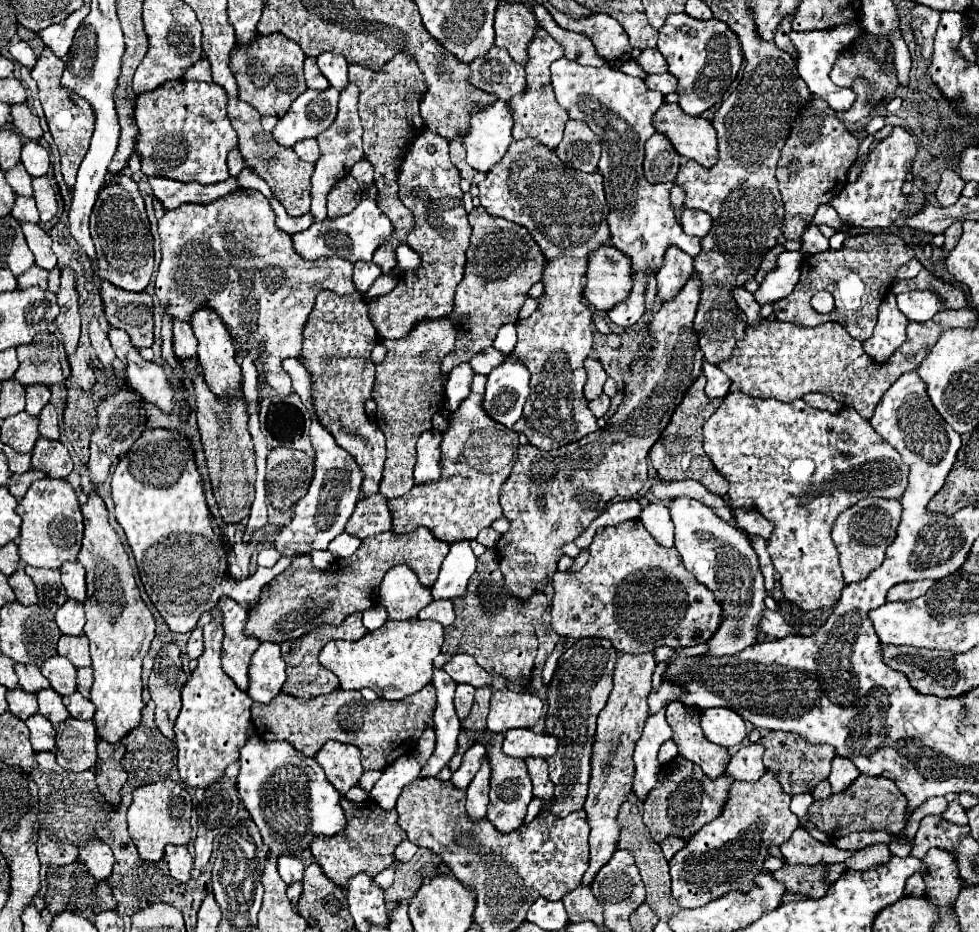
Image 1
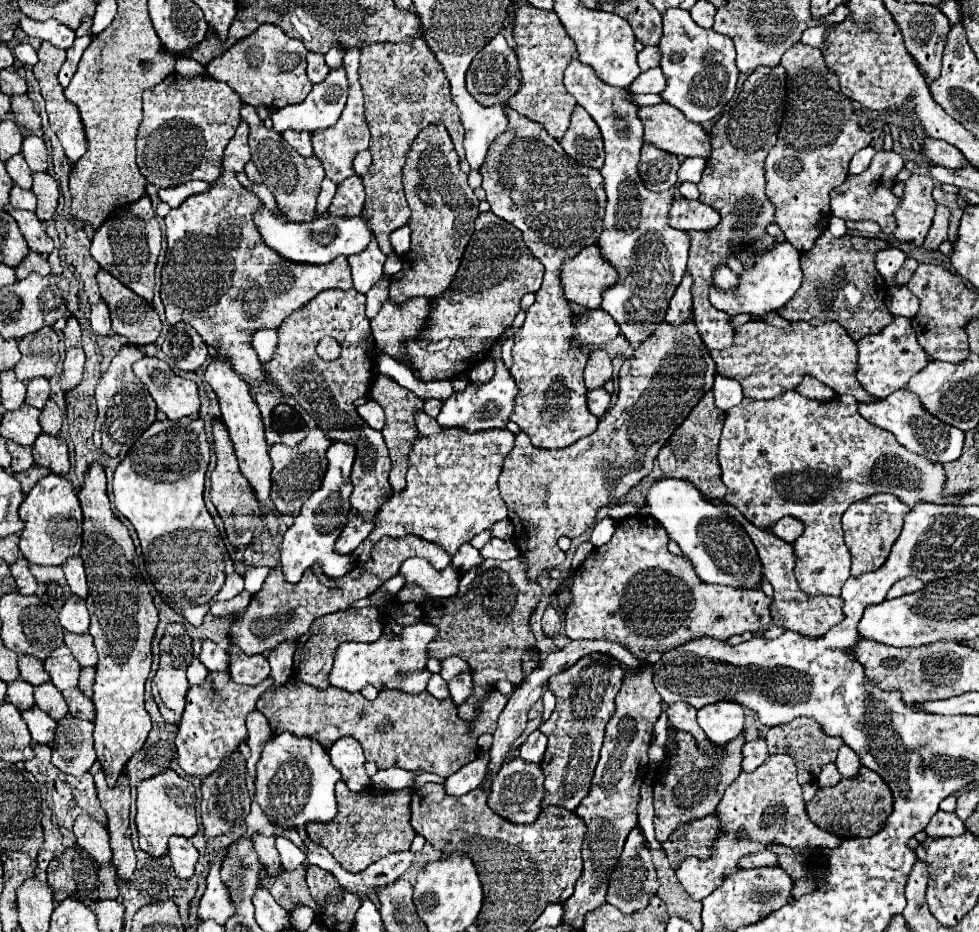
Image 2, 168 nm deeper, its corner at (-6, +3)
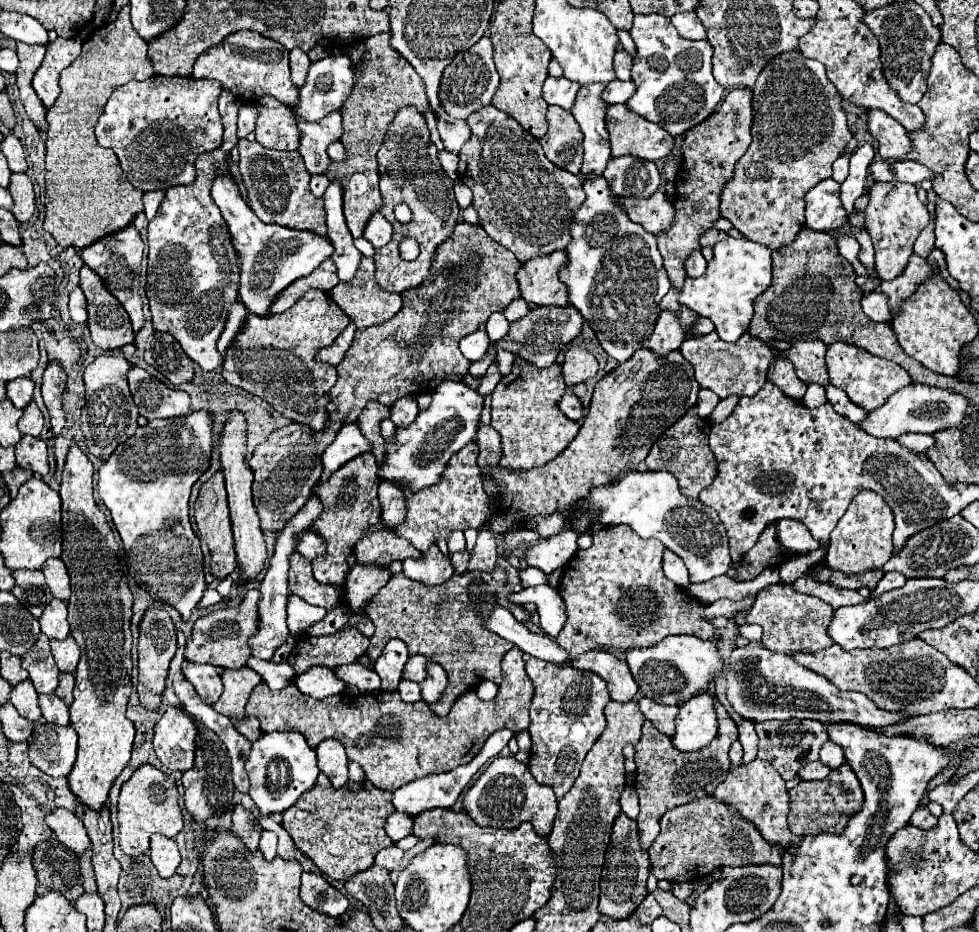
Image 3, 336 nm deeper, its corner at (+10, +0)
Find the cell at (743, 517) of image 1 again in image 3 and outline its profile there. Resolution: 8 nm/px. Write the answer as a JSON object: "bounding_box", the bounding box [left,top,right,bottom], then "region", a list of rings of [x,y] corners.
{"bounding_box":[776,520,820,552],"region":[[[778,520],[776,540],[778,544],[794,552],[810,552],[820,548],[820,542],[812,540],[812,536],[808,534],[808,528],[798,520]]]}

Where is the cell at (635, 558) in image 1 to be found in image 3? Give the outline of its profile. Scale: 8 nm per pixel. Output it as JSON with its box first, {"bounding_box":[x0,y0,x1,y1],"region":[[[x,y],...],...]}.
{"bounding_box":[556,526,752,656],"region":[[[628,526],[602,528],[592,538],[594,544],[588,550],[578,550],[564,566],[564,576],[558,584],[568,618],[556,642],[570,656],[592,648],[650,648],[668,634],[692,634],[702,640],[712,640],[716,638],[714,618],[726,616],[734,620],[738,612],[746,612],[752,606],[752,598],[738,602],[720,598],[712,604],[692,598],[684,588],[664,576],[664,544],[660,540],[644,540]]]}

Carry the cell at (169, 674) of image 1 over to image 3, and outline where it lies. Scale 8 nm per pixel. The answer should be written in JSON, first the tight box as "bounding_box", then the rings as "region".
{"bounding_box":[138,608,176,710],"region":[[[150,608],[140,622],[140,644],[138,644],[138,696],[140,704],[148,710],[158,710],[162,692],[166,690],[168,664],[176,652],[176,630],[166,610]]]}

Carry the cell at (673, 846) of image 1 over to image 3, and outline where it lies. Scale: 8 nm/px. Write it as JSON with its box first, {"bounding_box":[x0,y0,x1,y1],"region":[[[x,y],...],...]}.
{"bounding_box":[648,796,784,882],"region":[[[704,796],[692,804],[668,810],[660,818],[660,834],[648,850],[654,874],[658,880],[684,882],[702,880],[716,866],[746,866],[746,864],[772,864],[782,866],[784,850],[770,846],[754,824],[744,822],[732,808],[716,802],[714,796]]]}

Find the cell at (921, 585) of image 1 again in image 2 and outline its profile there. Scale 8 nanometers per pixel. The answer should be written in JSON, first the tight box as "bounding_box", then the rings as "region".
{"bounding_box":[888,577,924,599],"region":[[[906,577],[906,579],[900,579],[892,585],[892,589],[888,591],[888,599],[894,599],[894,597],[902,597],[902,595],[908,595],[908,593],[916,593],[924,587],[924,583],[916,577]]]}

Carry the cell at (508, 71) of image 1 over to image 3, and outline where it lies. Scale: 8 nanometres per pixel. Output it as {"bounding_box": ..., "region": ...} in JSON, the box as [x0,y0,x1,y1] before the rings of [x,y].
{"bounding_box":[440,36,500,120],"region":[[[482,36],[476,46],[468,48],[466,52],[458,52],[454,62],[444,70],[442,84],[440,84],[440,100],[442,100],[444,110],[452,118],[464,120],[466,116],[474,114],[476,110],[480,110],[482,106],[488,106],[492,102],[492,96],[494,96],[498,84],[500,84],[500,80],[498,80],[498,72],[494,68],[494,60],[492,60],[492,42],[488,36]]]}

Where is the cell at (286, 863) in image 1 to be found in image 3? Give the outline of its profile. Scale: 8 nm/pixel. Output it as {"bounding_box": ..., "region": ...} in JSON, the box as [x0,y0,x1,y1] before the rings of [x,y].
{"bounding_box":[260,832,276,860],"region":[[[264,832],[260,838],[260,852],[264,860],[274,860],[276,858],[276,834],[274,832]]]}

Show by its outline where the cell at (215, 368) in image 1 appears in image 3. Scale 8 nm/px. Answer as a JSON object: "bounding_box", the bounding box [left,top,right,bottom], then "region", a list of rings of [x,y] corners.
{"bounding_box":[220,410,266,580],"region":[[[240,410],[226,412],[226,422],[220,434],[220,462],[222,472],[226,478],[226,490],[228,490],[228,506],[230,506],[230,518],[232,518],[232,530],[234,530],[234,548],[238,556],[238,564],[242,568],[242,580],[252,580],[258,576],[266,562],[266,544],[260,528],[260,520],[256,516],[256,508],[252,502],[252,468],[246,464],[246,422],[244,414]]]}

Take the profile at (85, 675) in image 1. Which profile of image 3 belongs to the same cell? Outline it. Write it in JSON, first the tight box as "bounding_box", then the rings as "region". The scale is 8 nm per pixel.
{"bounding_box":[56,674,74,706],"region":[[[60,674],[60,684],[56,688],[56,694],[70,706],[72,704],[72,690],[74,690],[74,674]]]}

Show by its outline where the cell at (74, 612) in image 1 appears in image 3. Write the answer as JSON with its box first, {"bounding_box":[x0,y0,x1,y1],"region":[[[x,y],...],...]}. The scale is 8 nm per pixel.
{"bounding_box":[38,598,70,638],"region":[[[52,598],[52,602],[44,608],[38,622],[48,638],[66,638],[70,634],[70,626],[66,620],[66,602]]]}

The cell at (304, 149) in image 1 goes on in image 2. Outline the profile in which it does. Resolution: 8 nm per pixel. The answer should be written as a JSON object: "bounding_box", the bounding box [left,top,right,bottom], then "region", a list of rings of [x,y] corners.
{"bounding_box":[282,129,312,157],"region":[[[288,129],[288,131],[284,131],[282,133],[282,137],[300,153],[300,155],[304,155],[304,157],[310,157],[312,155],[312,143],[310,143],[310,133],[308,131],[292,131],[292,129]]]}

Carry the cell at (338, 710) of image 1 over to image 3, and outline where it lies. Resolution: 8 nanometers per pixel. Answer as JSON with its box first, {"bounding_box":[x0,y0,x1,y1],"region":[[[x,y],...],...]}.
{"bounding_box":[246,648,532,790],"region":[[[512,648],[504,654],[504,682],[494,700],[480,700],[474,690],[460,696],[448,716],[436,716],[428,702],[420,700],[408,704],[396,690],[382,690],[378,696],[340,694],[334,698],[314,700],[304,696],[296,684],[274,692],[260,682],[246,704],[246,716],[260,720],[262,732],[300,732],[310,748],[316,748],[322,740],[338,740],[348,754],[350,762],[362,766],[366,778],[382,790],[398,790],[400,786],[430,776],[454,770],[468,764],[482,748],[486,738],[496,730],[508,728],[514,734],[530,726],[530,700],[532,682],[524,672],[524,652]]]}

